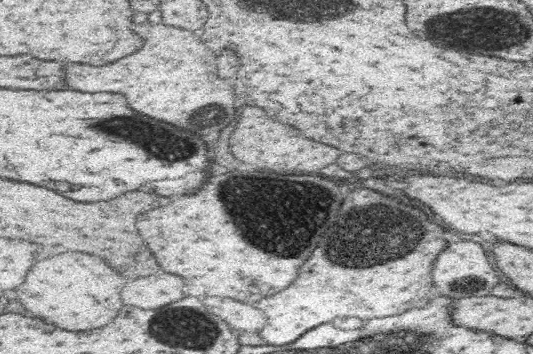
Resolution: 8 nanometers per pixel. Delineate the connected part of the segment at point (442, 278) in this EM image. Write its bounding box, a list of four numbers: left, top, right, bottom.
[430,242,499,297]

